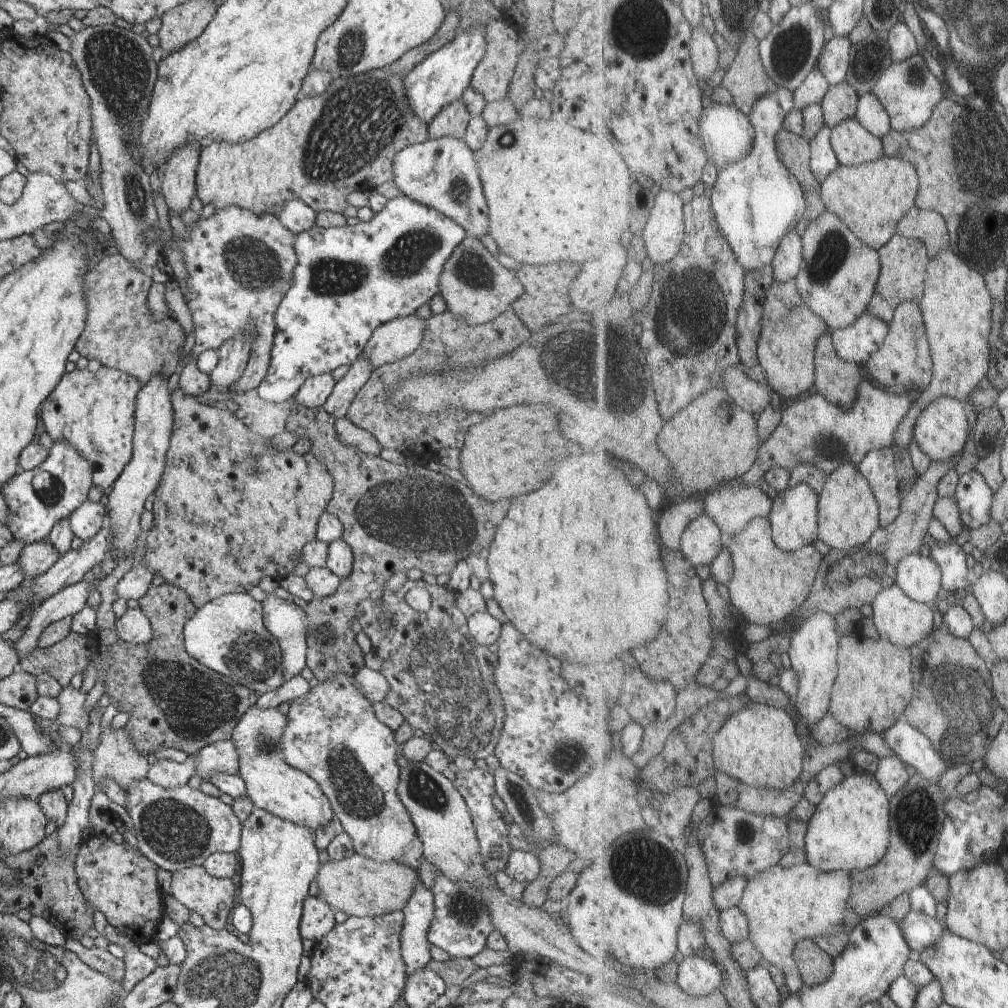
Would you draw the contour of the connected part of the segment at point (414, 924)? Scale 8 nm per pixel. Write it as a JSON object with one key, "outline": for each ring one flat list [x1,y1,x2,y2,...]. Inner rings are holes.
{"outline":[[418,882,414,894,401,910,404,912,401,932,401,954,407,976,426,968,432,962,428,929,434,920,433,892]]}

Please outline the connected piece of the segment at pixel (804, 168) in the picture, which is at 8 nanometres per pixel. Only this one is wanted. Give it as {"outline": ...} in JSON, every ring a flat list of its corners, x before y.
{"outline":[[782,129,778,134,778,146,785,162,805,186,823,190,823,182,818,180,812,168,813,143,811,139,791,130]]}

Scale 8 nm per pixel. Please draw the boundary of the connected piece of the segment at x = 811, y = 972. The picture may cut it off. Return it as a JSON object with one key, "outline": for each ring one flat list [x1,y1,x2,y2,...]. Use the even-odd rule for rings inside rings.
{"outline":[[804,940,795,950,795,956,808,985,824,984,834,976,837,958,832,958,816,940]]}

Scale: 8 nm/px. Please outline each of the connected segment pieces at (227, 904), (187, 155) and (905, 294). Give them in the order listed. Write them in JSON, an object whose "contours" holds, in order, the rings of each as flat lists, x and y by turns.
{"contours":[[[203,865,190,866,184,870,174,871,171,882,172,896,189,910,198,912,206,925,211,929,224,930,227,926,228,915,238,901,234,898,236,888,231,878,218,878,211,874]],[[189,142,168,156,162,192,166,206,175,214,190,208,195,197,195,176,200,162,200,144]],[[896,235,890,244,880,249,883,262,883,273,878,292,870,305,869,312,886,322,893,323,898,307,907,300,921,303,927,291,931,252,927,242,918,238]]]}

